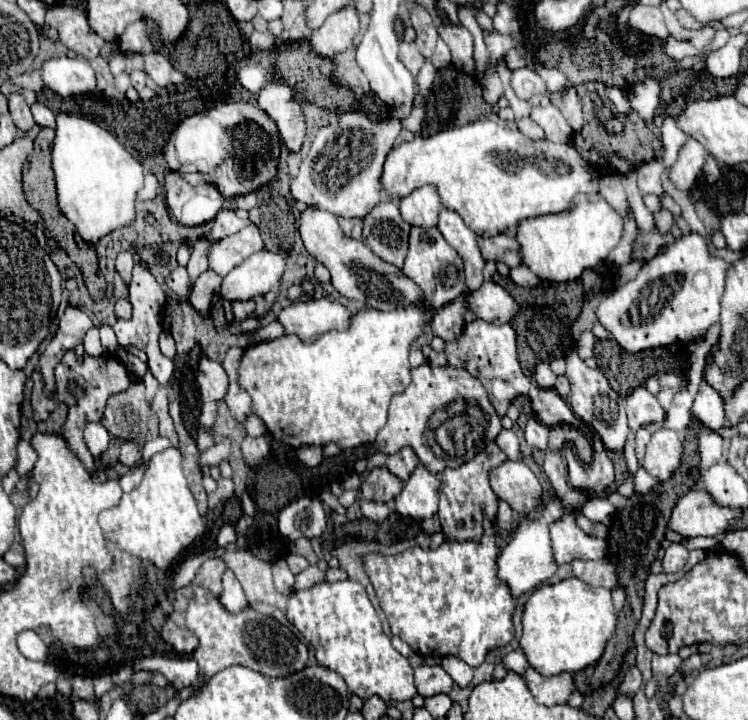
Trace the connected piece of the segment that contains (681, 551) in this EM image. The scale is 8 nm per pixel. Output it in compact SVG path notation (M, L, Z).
M672 543L666 549L666 555L662 559L664 573L676 573L676 571L680 571L684 567L686 559L688 559L688 549L682 543Z

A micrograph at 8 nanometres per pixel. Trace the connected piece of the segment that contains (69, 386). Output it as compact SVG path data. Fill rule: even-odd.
M70 349L70 351L64 353L62 361L56 367L56 383L58 383L56 395L44 397L44 393L40 389L40 373L38 371L32 375L32 379L34 379L34 389L32 389L34 419L36 421L48 419L48 413L54 409L56 399L60 403L70 405L70 411L68 411L68 417L66 417L66 423L64 423L64 429L62 429L62 437L66 439L66 443L74 445L74 447L70 447L70 451L84 463L84 467L90 473L96 473L96 459L90 455L90 451L88 451L88 447L86 447L86 443L82 439L82 431L84 431L84 427L86 427L88 421L100 421L102 419L104 405L106 405L106 399L110 395L122 393L122 391L126 391L132 385L132 375L128 373L126 365L122 361L118 361L114 355L90 357L88 353L84 353L84 359L78 361L76 353ZM76 369L78 369L78 377L76 377ZM74 401L76 401L76 405L74 405Z

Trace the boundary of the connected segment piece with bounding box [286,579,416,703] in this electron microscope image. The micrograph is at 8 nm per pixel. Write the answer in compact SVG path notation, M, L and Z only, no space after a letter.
M346 579L336 583L320 583L312 589L294 591L288 597L286 615L314 647L318 663L340 673L350 693L360 695L364 701L378 695L386 703L406 701L416 695L414 669L384 635L378 613L370 603L364 585L358 581Z

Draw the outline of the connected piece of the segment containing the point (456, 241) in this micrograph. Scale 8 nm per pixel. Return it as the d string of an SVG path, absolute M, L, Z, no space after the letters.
M442 209L438 229L444 235L444 239L458 251L464 263L466 285L470 291L475 291L482 285L483 267L485 261L478 247L478 237L472 233L472 229L466 227L462 217L456 211Z

